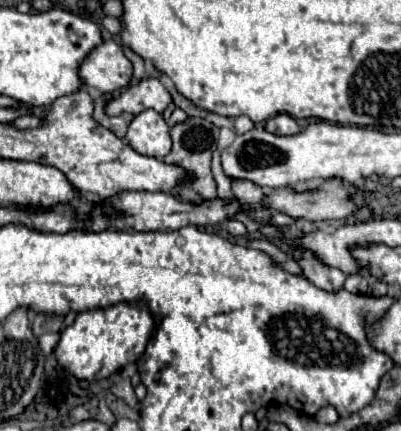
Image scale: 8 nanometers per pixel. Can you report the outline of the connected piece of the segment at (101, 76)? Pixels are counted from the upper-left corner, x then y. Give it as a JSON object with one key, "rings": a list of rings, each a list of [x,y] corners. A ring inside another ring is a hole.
{"rings":[[[104,40],[90,50],[78,66],[78,76],[84,86],[98,88],[100,92],[114,92],[130,84],[132,64],[116,40]]]}

